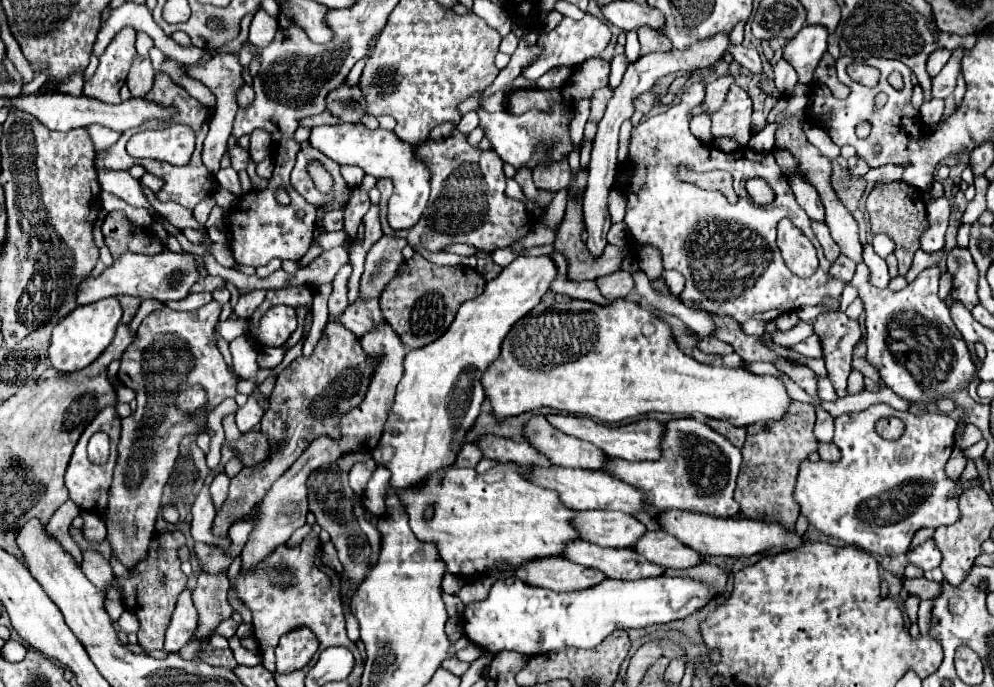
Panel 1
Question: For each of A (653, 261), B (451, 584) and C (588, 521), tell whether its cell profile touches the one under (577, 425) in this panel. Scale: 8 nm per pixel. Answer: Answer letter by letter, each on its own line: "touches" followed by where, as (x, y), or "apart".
A: apart
B: apart
C: apart

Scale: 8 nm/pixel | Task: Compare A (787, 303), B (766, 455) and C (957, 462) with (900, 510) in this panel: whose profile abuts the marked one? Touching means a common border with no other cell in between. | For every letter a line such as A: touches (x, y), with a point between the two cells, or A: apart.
A: apart
B: touches (795, 486)
C: touches (946, 464)

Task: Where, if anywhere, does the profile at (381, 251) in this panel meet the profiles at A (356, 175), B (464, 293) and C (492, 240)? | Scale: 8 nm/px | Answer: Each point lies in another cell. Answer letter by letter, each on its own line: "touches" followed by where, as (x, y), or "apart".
A: apart
B: touches (390, 280)
C: touches (398, 237)

